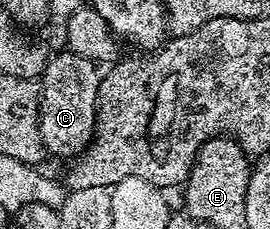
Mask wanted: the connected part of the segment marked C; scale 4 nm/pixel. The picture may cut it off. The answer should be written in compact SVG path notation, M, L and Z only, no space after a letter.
M63 50L52 57L43 75L41 93L41 137L50 157L84 153L93 142L99 124L102 69L87 57Z

